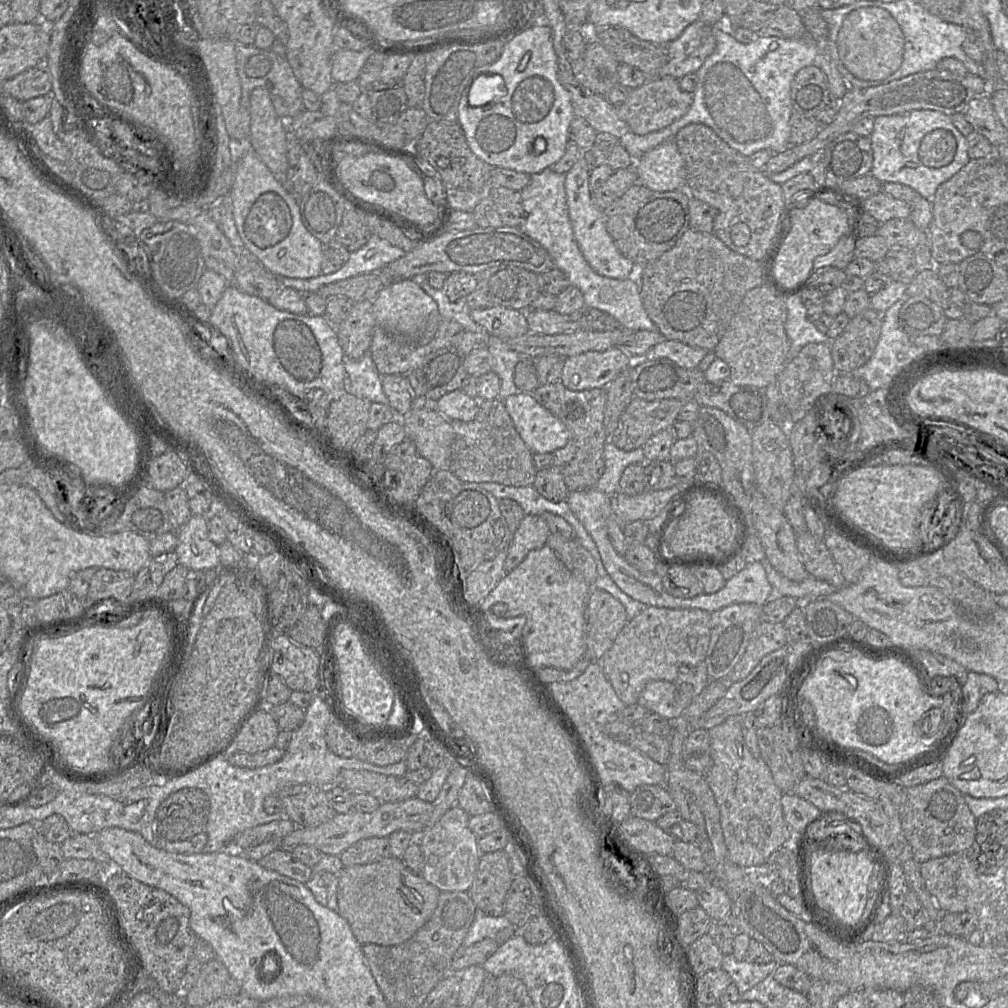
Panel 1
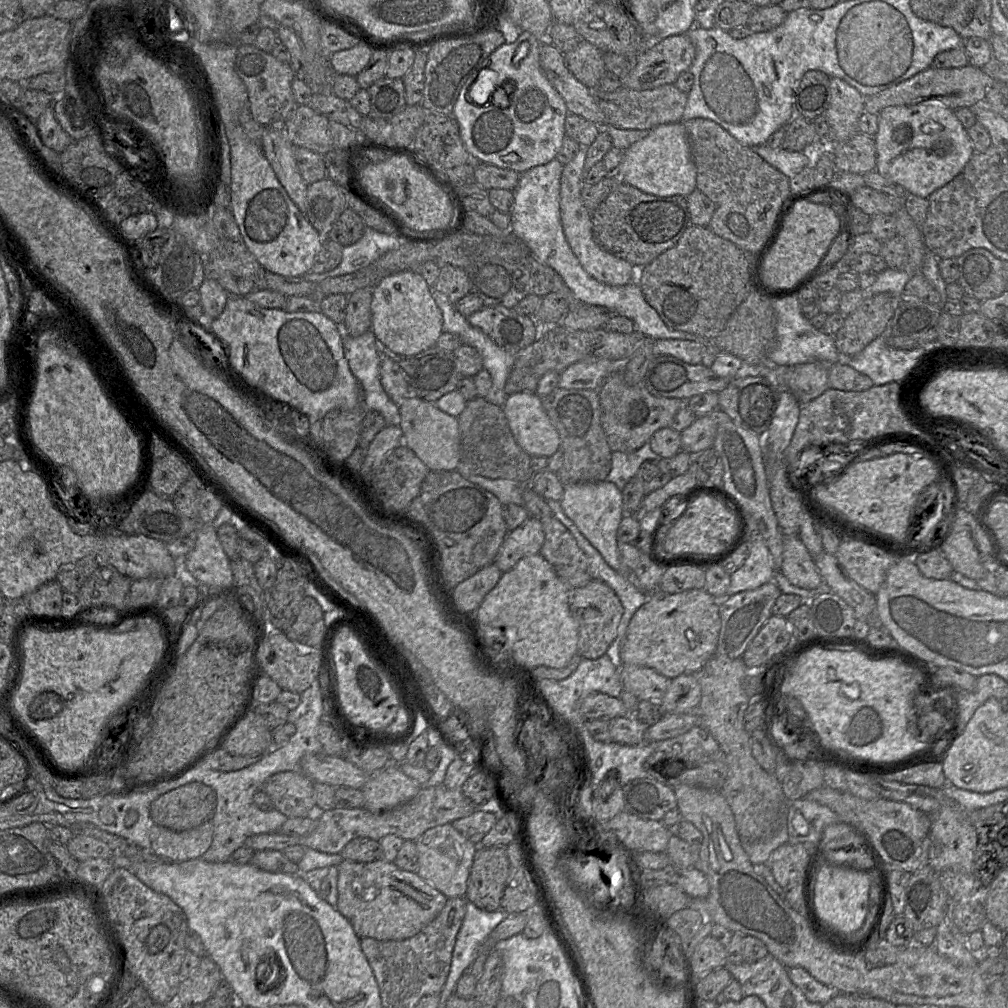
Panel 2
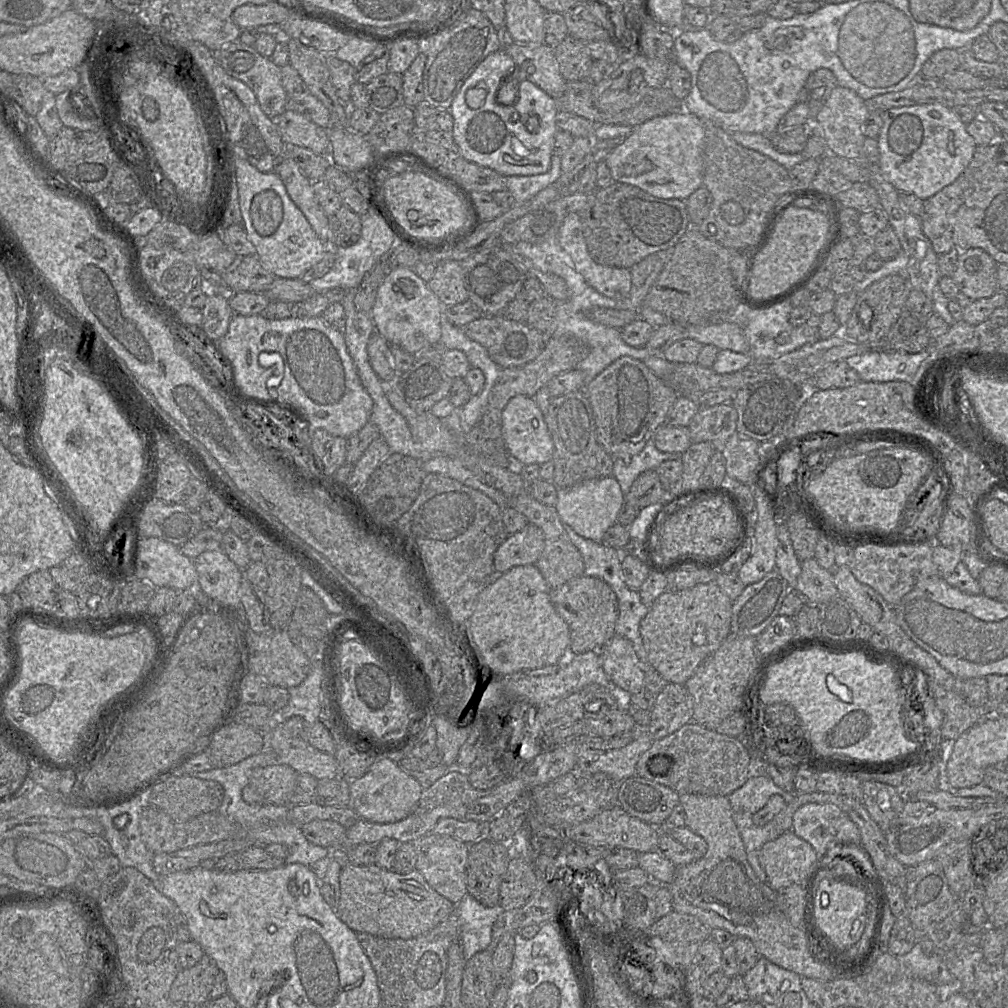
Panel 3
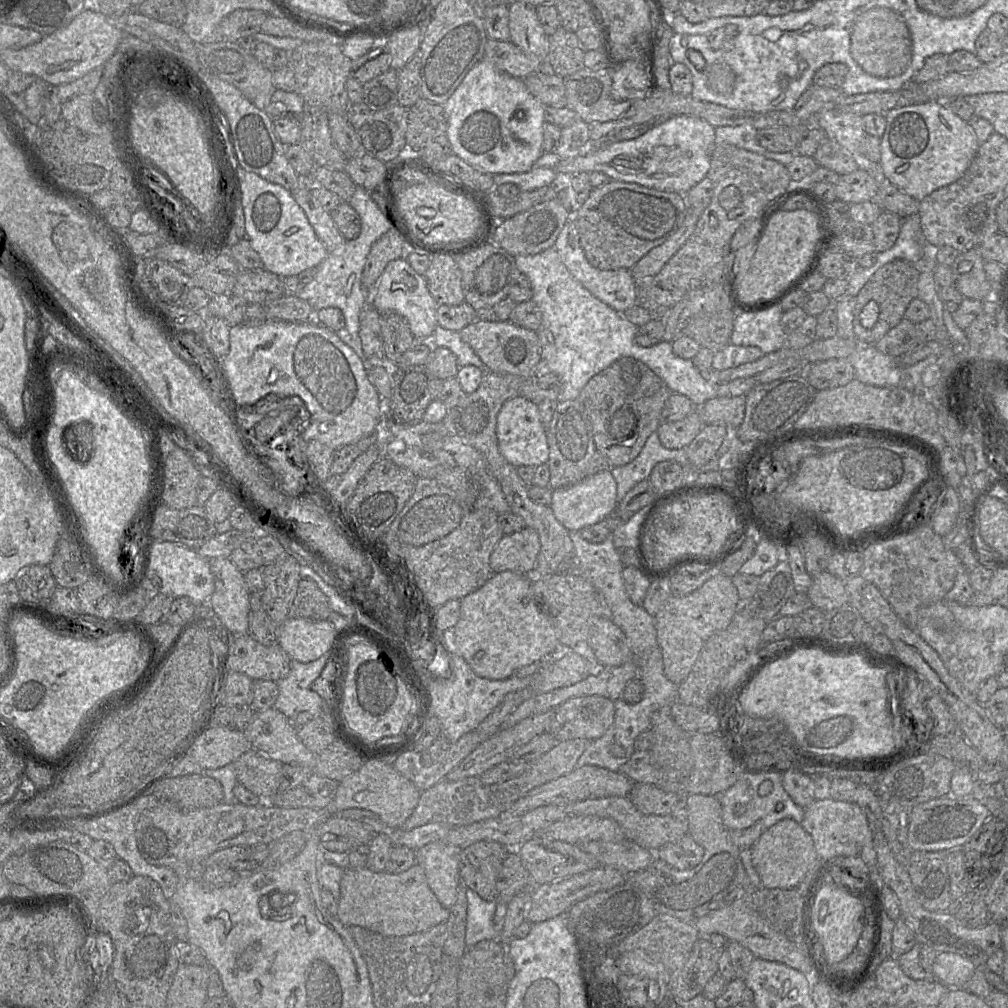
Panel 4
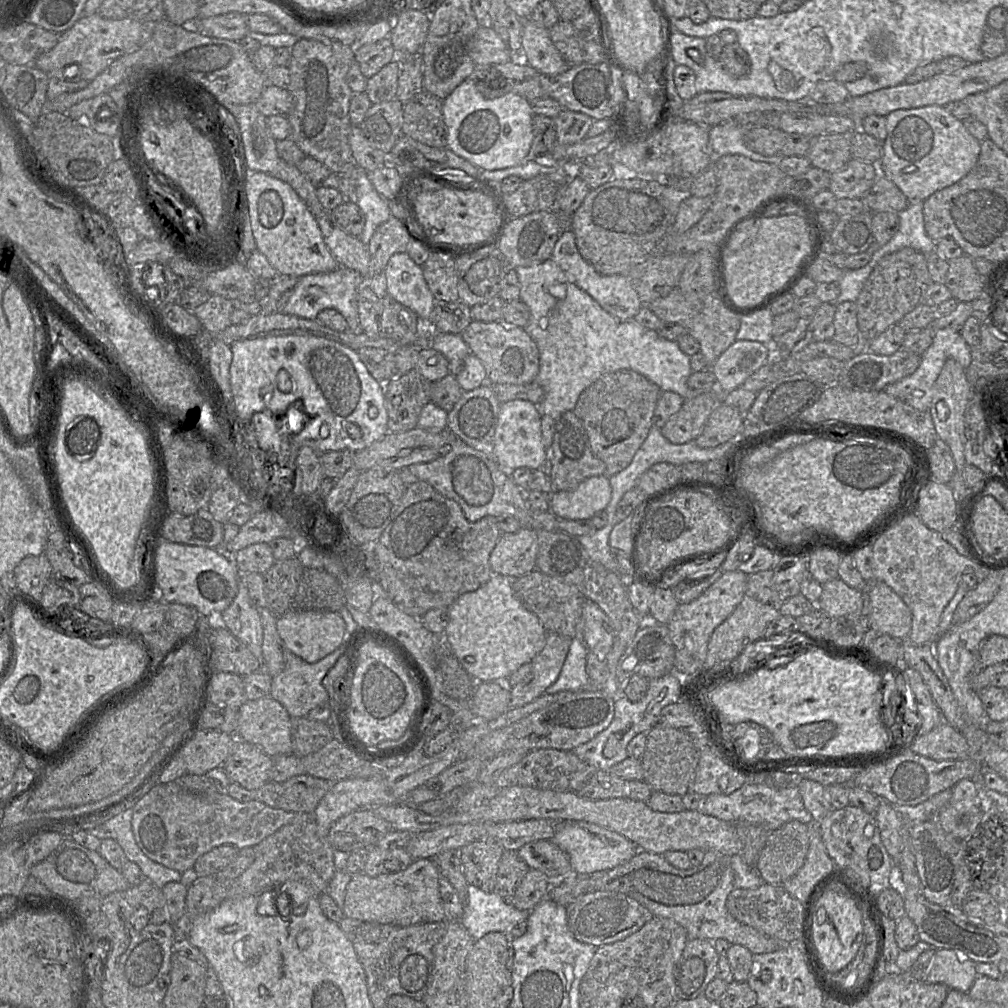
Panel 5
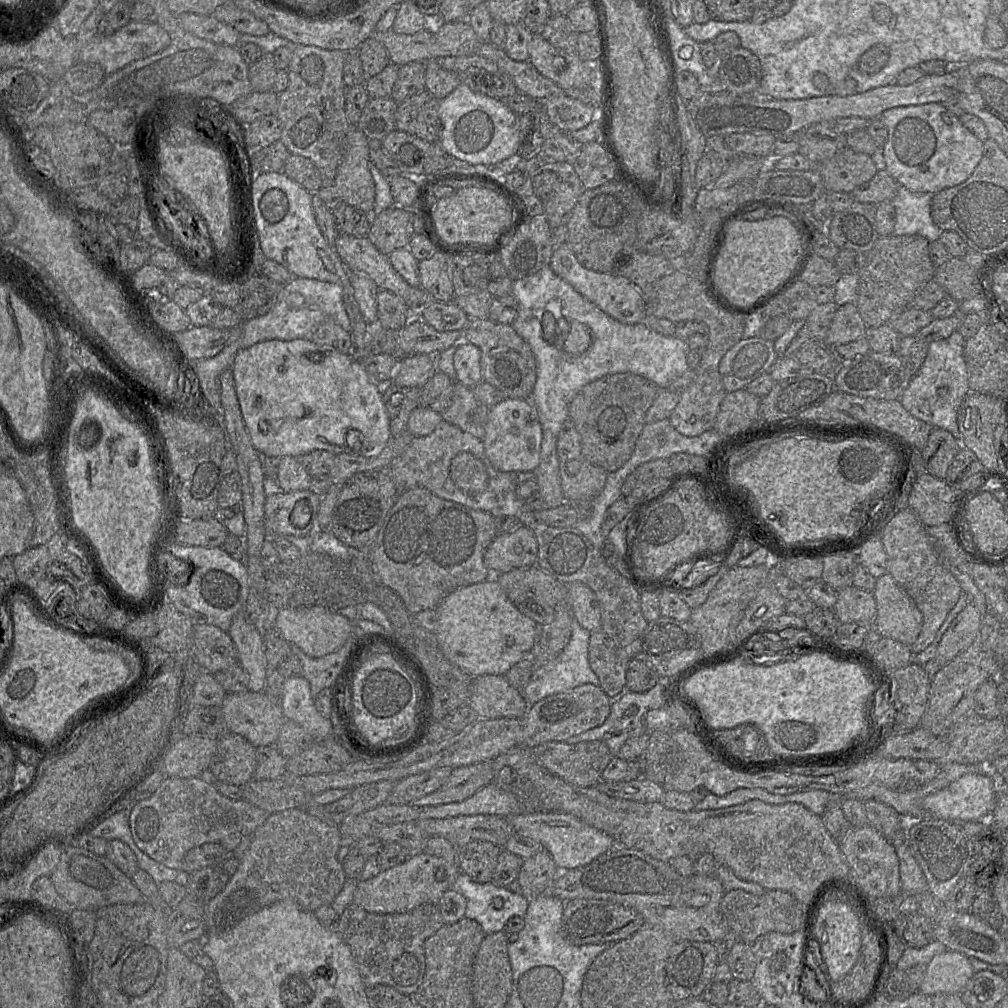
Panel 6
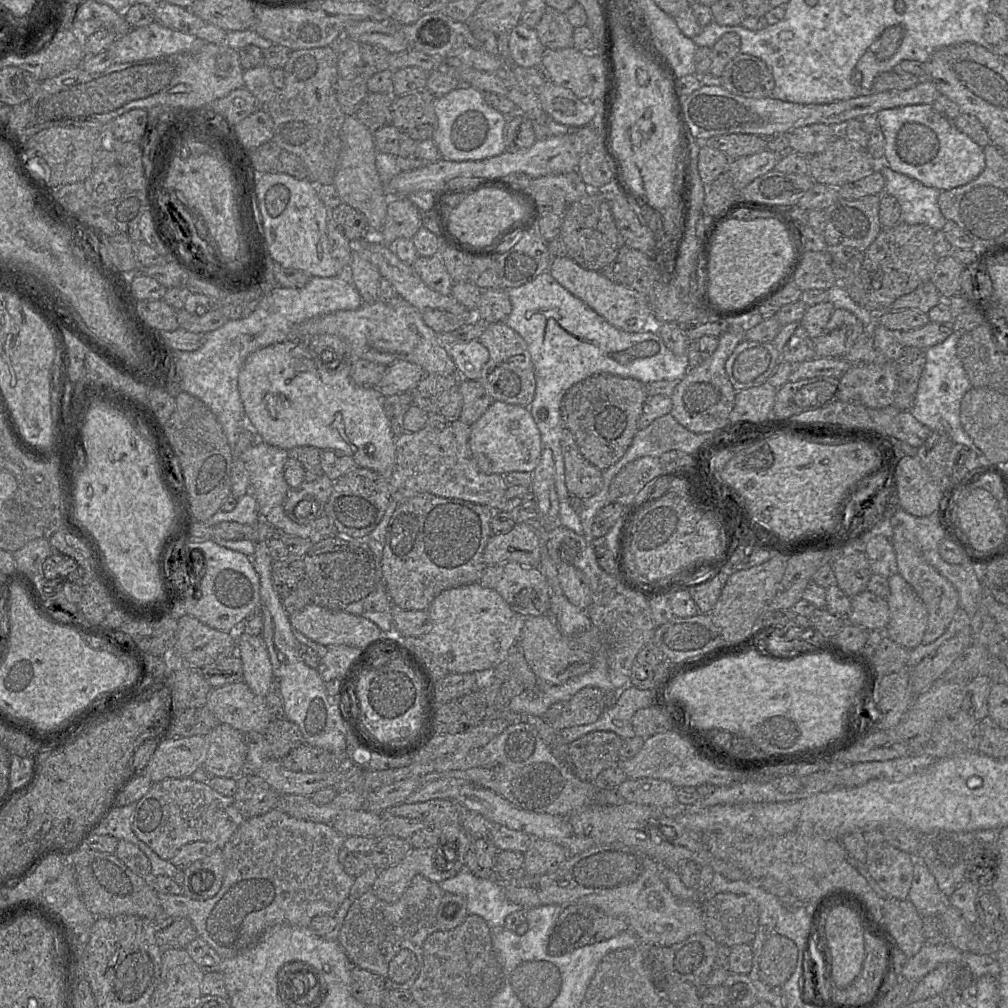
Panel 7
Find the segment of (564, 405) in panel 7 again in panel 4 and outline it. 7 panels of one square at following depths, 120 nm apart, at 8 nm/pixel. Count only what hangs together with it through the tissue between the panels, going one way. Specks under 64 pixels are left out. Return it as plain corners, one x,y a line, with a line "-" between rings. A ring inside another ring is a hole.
632,357
619,358
587,382
577,399
584,406
592,423
597,449
607,458
612,468
626,465
639,455
647,438
659,427
661,411
671,393
647,365

